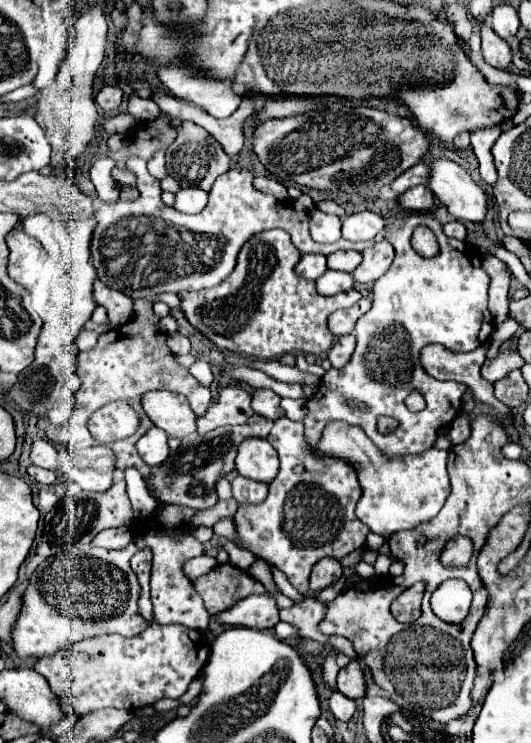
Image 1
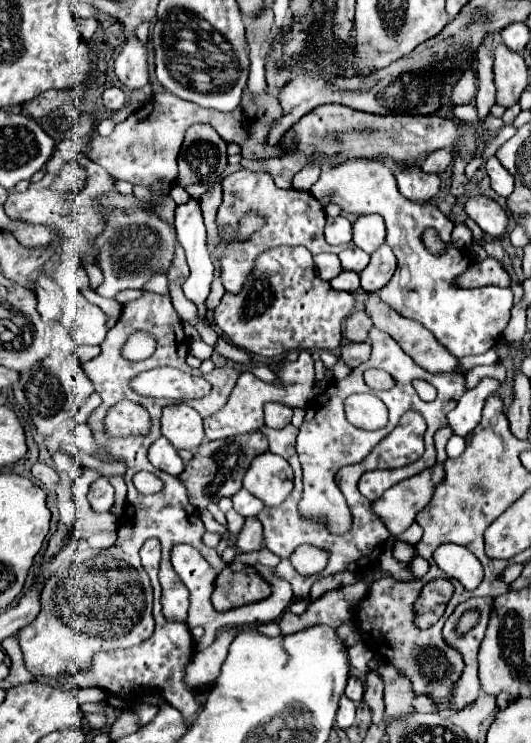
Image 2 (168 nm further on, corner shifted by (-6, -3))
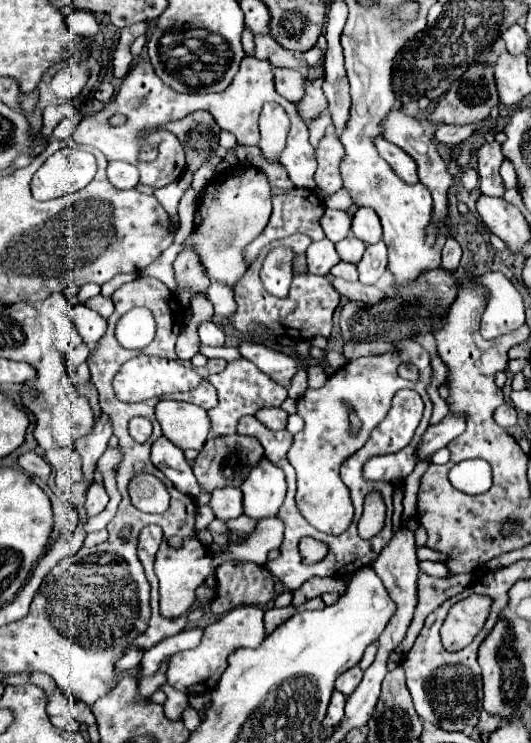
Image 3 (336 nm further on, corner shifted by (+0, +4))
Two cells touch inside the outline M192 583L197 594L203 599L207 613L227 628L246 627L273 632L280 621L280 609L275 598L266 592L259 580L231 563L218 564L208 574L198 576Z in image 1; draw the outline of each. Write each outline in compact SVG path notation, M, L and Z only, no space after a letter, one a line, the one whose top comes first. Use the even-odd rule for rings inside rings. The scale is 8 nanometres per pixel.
M231 563L218 564L208 574L198 576L192 583L203 599L207 613L213 617L232 608L247 596L266 592L259 580Z
M265 592L251 595L214 616L220 624L228 627L246 627L254 630L270 630L280 621L280 609L275 598Z

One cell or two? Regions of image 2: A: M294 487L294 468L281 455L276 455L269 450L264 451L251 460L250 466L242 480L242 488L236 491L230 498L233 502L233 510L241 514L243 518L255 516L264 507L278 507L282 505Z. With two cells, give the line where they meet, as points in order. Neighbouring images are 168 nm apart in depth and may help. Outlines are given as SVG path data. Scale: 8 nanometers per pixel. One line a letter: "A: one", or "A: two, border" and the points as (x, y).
A: two, border (242, 488), (246, 488), (264, 506)

